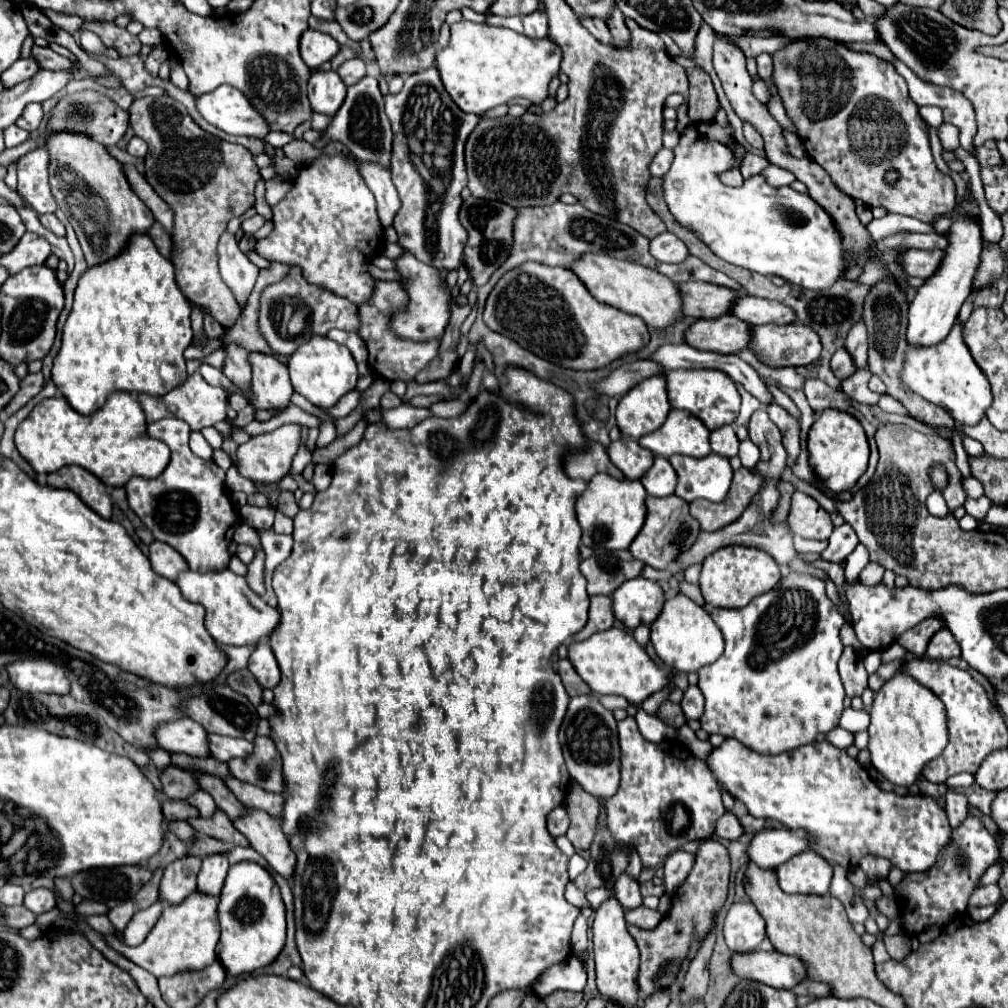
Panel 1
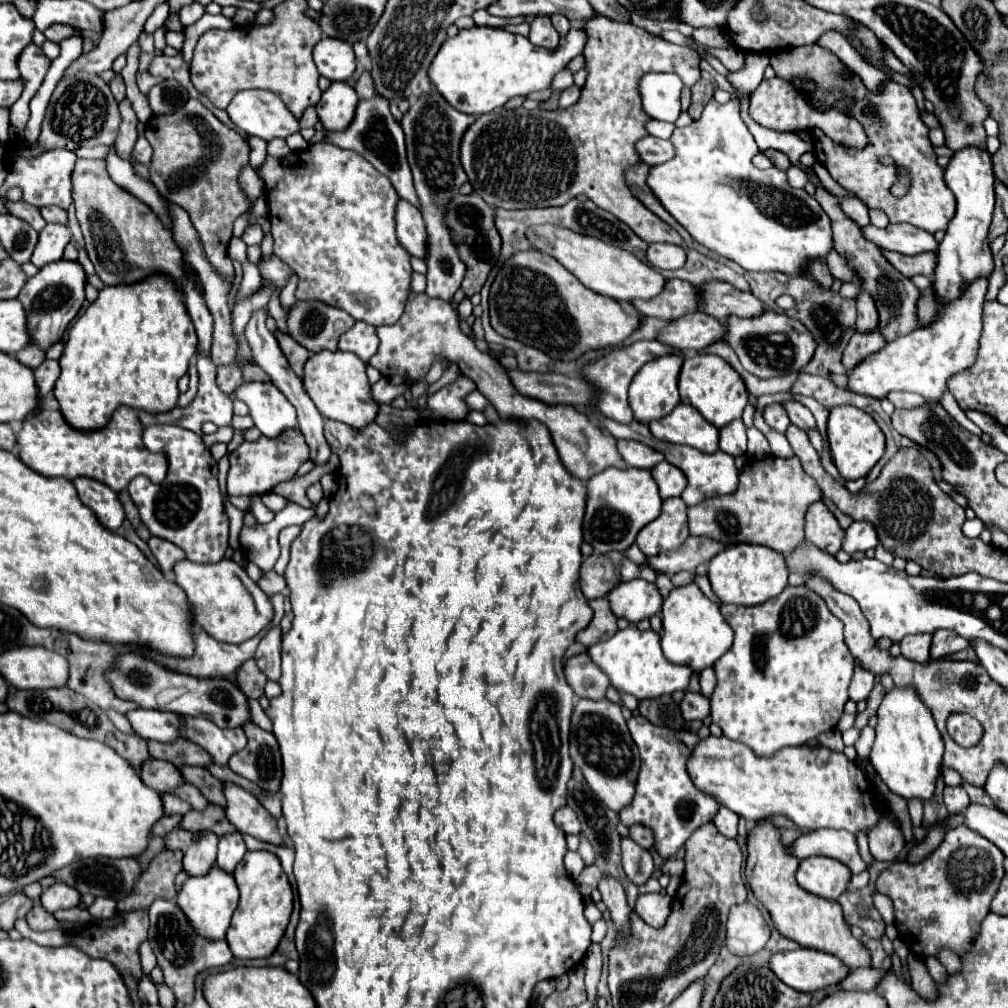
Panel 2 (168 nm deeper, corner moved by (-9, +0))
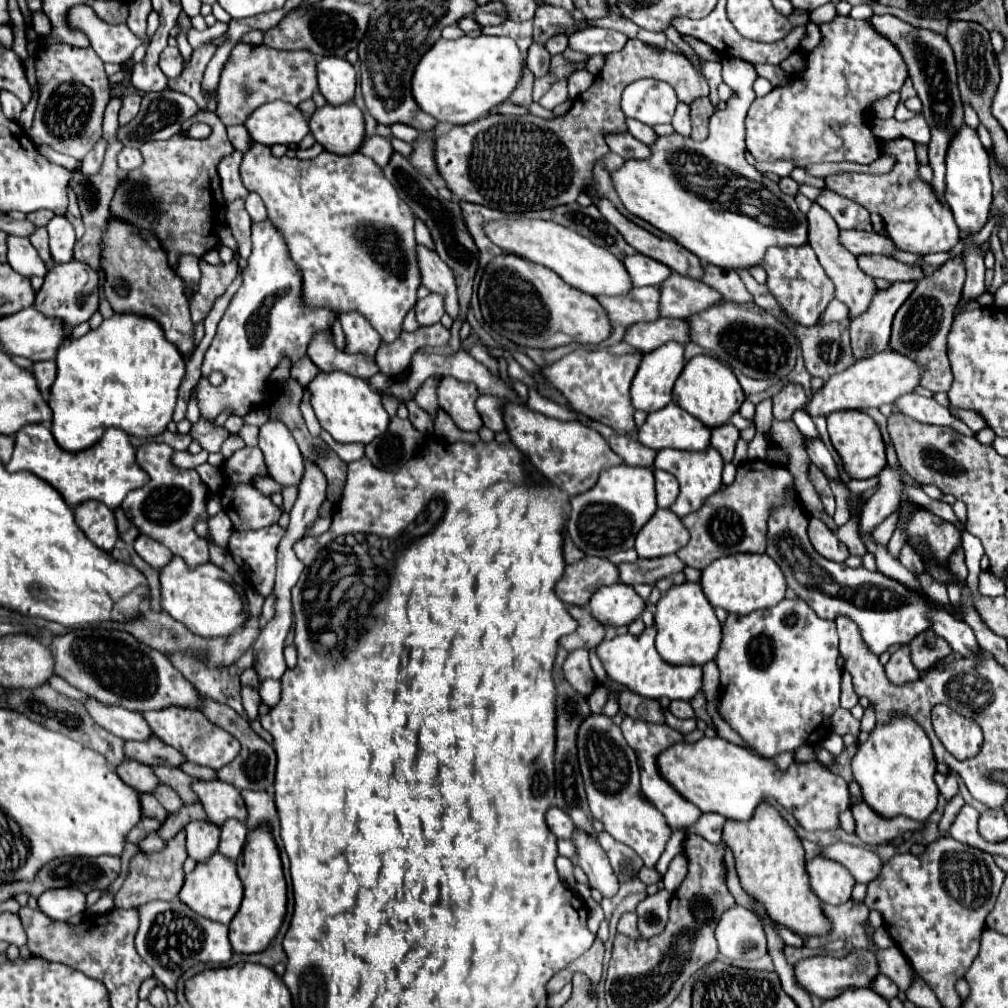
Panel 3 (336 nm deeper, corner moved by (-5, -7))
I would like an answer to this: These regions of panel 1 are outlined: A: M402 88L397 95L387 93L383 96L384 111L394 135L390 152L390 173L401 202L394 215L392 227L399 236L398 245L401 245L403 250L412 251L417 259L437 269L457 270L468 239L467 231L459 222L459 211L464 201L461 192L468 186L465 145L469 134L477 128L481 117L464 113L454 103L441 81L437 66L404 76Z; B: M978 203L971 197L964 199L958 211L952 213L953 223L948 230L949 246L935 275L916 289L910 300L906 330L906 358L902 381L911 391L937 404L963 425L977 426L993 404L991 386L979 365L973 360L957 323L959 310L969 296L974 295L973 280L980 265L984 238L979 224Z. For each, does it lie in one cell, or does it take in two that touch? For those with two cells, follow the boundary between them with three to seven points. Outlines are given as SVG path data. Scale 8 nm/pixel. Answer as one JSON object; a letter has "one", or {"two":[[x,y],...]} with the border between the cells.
{"A":"one","B":{"two":[[957,323],[935,345],[908,346]]}}

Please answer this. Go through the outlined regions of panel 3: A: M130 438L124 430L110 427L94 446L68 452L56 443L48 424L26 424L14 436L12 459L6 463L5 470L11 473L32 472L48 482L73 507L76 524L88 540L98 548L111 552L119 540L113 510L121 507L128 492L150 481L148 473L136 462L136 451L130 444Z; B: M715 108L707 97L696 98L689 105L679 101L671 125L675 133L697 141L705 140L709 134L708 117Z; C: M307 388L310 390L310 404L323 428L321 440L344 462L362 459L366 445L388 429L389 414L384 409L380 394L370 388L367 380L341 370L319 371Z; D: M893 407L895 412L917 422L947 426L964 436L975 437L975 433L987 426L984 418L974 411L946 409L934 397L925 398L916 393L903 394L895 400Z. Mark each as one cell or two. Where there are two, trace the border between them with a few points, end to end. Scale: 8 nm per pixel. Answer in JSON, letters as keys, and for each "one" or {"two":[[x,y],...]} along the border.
{"A":{"two":[[73,507],[86,499],[96,499],[112,510]]},"B":{"two":[[689,105],[690,121],[690,136]]},"C":{"two":[[323,431],[327,431],[338,441],[361,442],[365,445]]},"D":{"two":[[952,410],[951,412],[954,416],[961,419],[975,432]]}}

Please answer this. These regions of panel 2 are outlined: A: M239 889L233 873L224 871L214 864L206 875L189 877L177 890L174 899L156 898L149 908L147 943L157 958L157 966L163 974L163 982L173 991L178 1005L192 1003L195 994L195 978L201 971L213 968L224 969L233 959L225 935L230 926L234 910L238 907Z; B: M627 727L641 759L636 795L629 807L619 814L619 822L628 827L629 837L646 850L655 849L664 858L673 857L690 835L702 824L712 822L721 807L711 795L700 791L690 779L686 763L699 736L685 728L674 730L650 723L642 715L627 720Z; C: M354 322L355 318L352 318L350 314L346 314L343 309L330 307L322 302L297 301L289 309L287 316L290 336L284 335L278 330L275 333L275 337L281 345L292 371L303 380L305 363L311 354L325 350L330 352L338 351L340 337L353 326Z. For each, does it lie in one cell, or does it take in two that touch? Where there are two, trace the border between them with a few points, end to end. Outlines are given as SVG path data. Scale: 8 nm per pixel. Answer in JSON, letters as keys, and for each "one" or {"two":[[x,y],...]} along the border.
{"A":{"two":[[175,899],[175,902],[187,919],[200,934],[211,939],[224,938]]},"B":{"two":[[627,826],[634,823],[641,823],[647,826],[654,836],[653,847]]},"C":{"two":[[290,336],[301,344],[311,353]]}}

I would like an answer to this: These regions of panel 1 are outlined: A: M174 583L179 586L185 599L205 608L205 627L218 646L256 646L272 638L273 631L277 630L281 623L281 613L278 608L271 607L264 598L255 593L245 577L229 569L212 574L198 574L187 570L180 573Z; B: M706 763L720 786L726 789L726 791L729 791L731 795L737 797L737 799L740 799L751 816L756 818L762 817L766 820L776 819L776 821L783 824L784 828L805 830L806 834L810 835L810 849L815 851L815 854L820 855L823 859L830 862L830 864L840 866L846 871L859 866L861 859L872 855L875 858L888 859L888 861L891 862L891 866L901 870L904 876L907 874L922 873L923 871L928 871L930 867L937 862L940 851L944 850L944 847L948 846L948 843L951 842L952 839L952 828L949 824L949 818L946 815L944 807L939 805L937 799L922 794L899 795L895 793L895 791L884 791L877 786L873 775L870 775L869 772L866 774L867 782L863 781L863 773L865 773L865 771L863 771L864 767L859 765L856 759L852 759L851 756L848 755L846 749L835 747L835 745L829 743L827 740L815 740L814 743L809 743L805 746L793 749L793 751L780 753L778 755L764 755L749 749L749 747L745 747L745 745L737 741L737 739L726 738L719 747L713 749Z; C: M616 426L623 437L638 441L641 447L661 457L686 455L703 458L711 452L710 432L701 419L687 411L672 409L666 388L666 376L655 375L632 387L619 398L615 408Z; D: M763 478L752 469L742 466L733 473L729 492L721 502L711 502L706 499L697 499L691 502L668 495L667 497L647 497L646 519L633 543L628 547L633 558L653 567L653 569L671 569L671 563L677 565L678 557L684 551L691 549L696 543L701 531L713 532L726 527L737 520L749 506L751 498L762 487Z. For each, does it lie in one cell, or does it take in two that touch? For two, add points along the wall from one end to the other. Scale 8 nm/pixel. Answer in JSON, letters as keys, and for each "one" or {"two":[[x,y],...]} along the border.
{"A":"one","B":"one","C":{"two":[[671,408],[665,422],[657,430],[645,434],[637,440]]},"D":{"two":[[690,504],[689,513],[702,529]]}}

